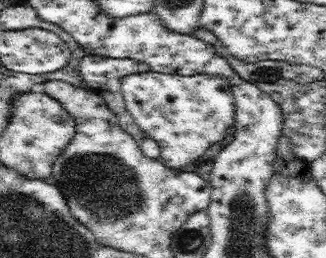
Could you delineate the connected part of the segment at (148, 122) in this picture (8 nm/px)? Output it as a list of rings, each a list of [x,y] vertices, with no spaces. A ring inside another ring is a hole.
[[[146,71],[146,73],[134,73],[126,75],[120,81],[120,91],[126,103],[126,111],[134,119],[134,123],[152,137],[158,147],[160,147],[160,163],[180,171],[186,165],[192,165],[196,159],[204,155],[204,151],[216,143],[222,141],[234,127],[234,95],[230,91],[228,79],[222,75],[166,75],[166,73],[156,73],[156,71]]]

